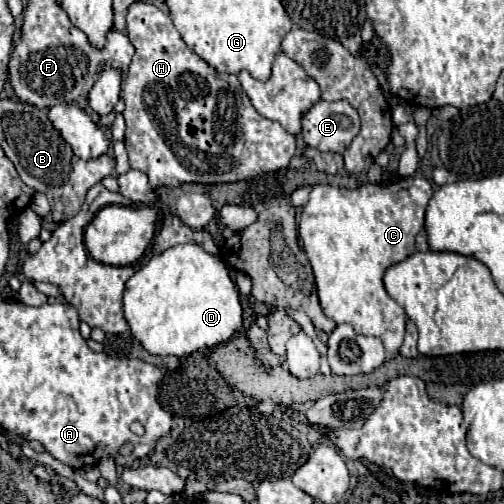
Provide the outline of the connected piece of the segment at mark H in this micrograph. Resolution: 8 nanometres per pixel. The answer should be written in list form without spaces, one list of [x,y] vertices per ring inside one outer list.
[[[134,3],[128,9],[126,31],[136,53],[122,85],[122,99],[126,103],[122,113],[126,119],[124,143],[130,167],[144,171],[154,189],[162,185],[178,187],[182,183],[230,183],[288,167],[296,153],[296,137],[252,107],[236,75],[218,75],[190,51],[166,13],[148,3]]]

